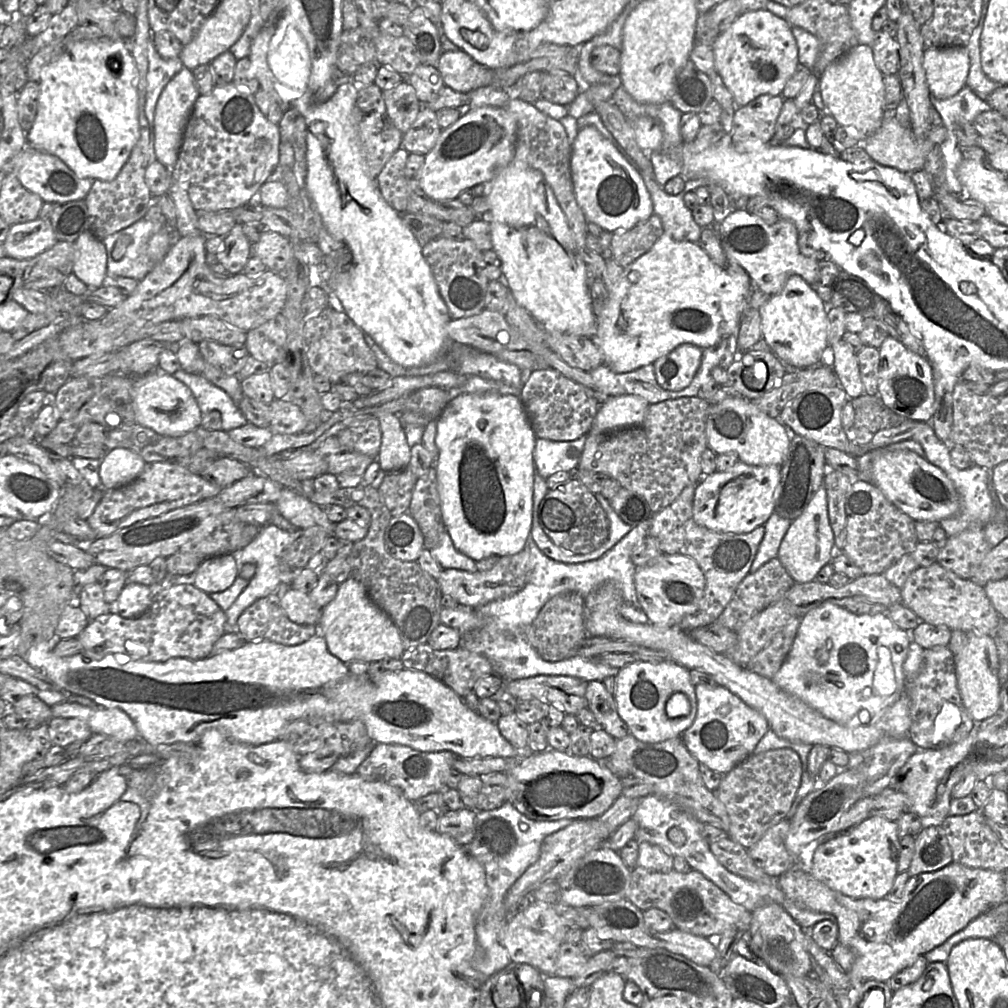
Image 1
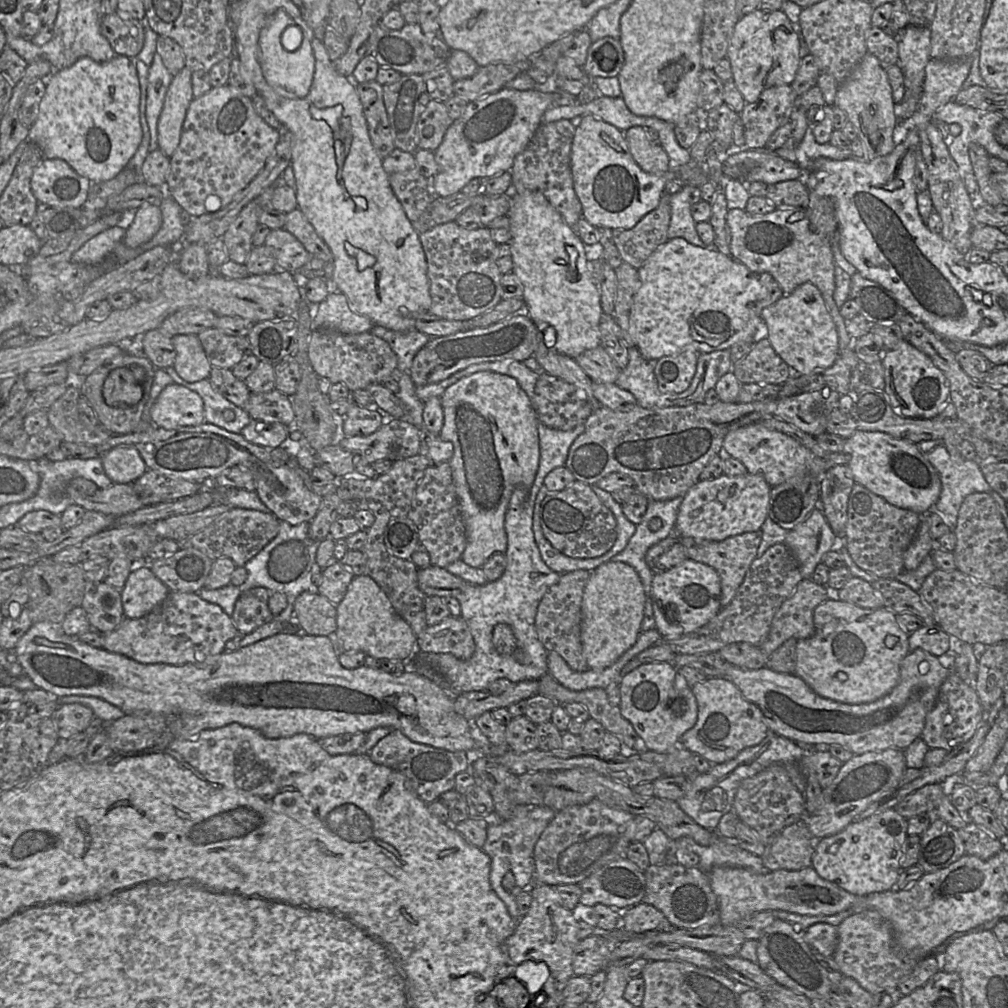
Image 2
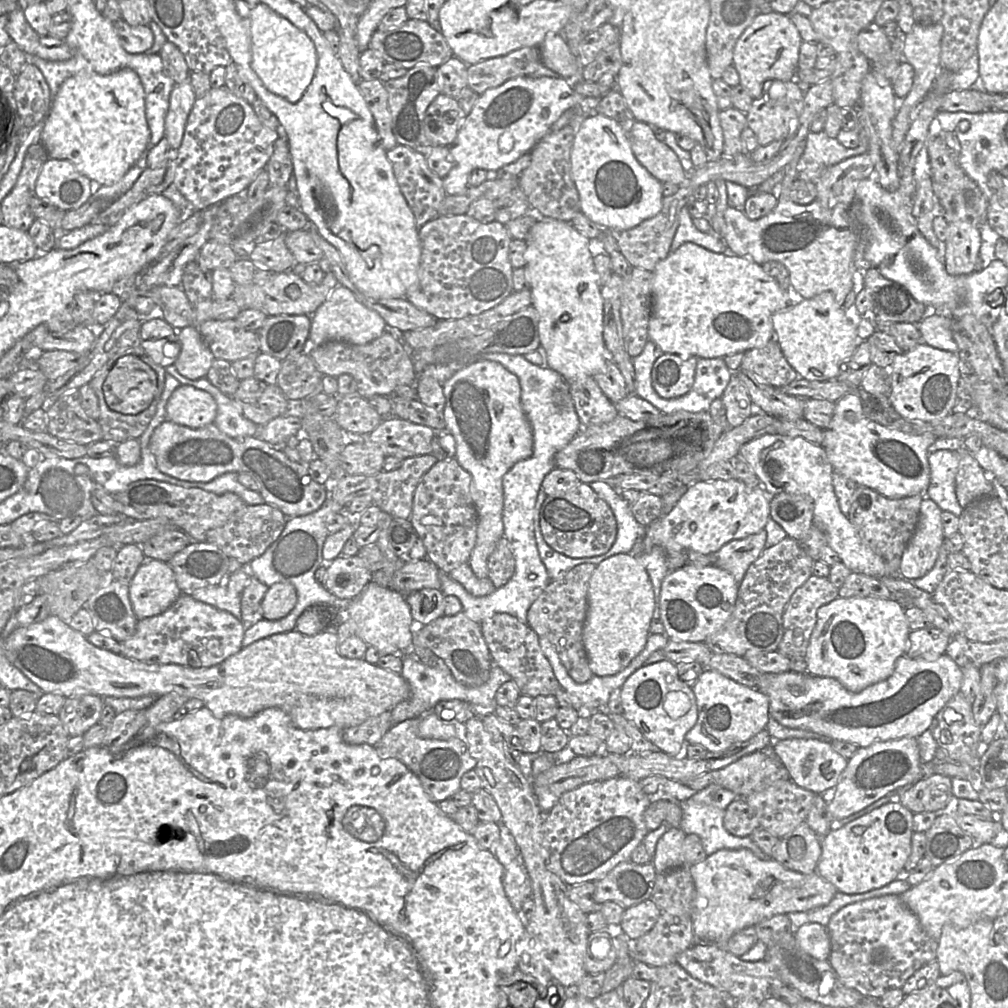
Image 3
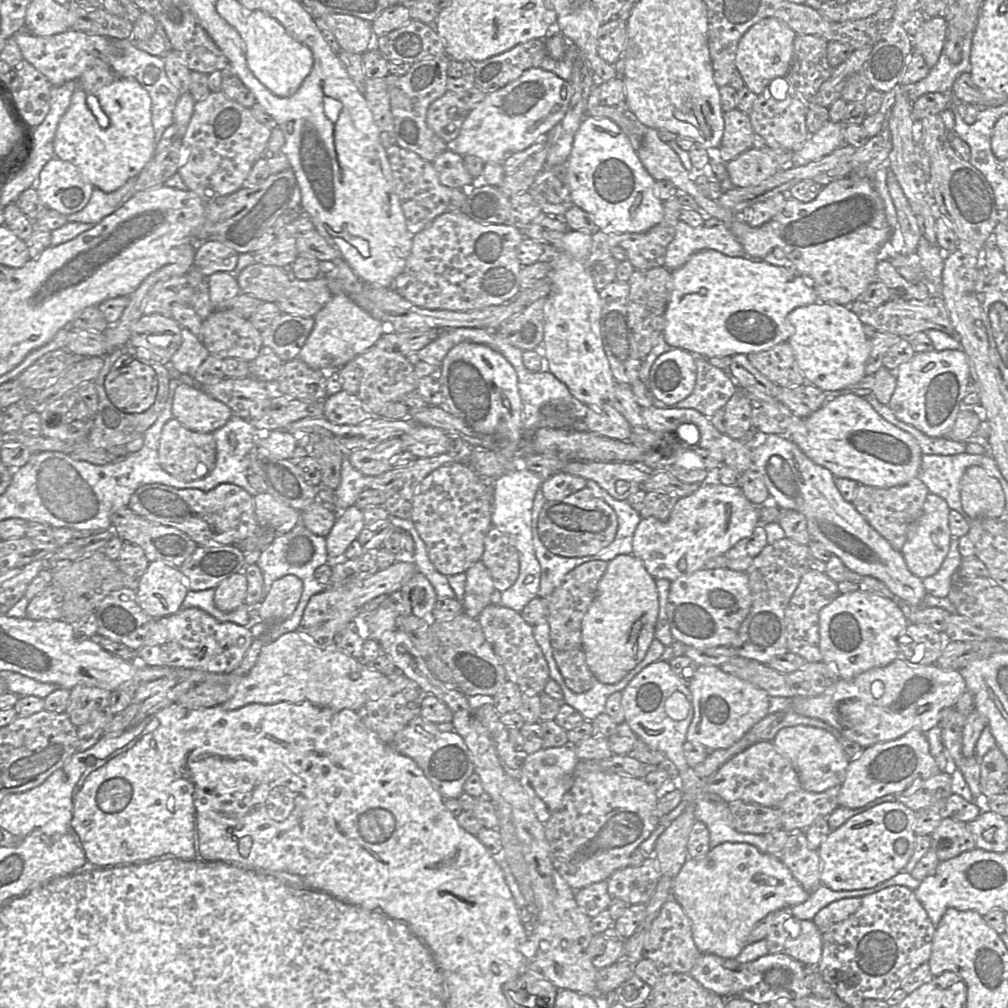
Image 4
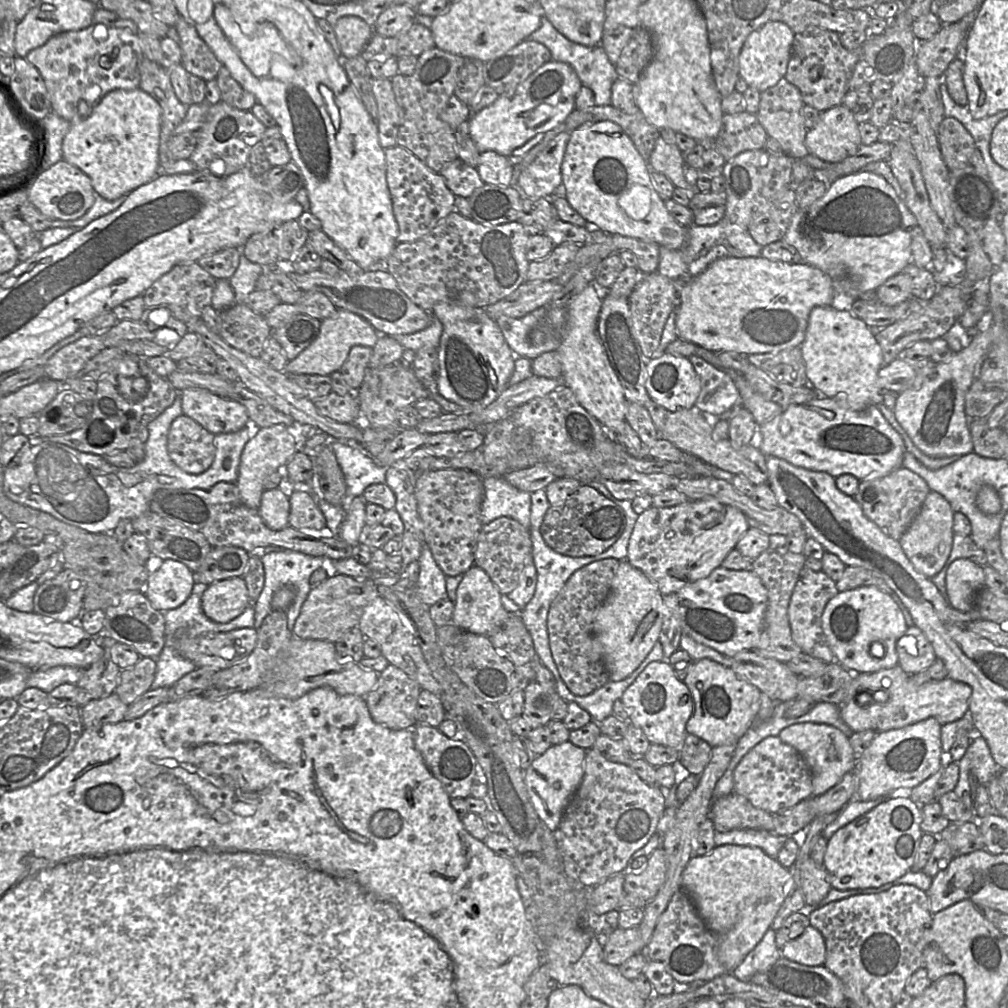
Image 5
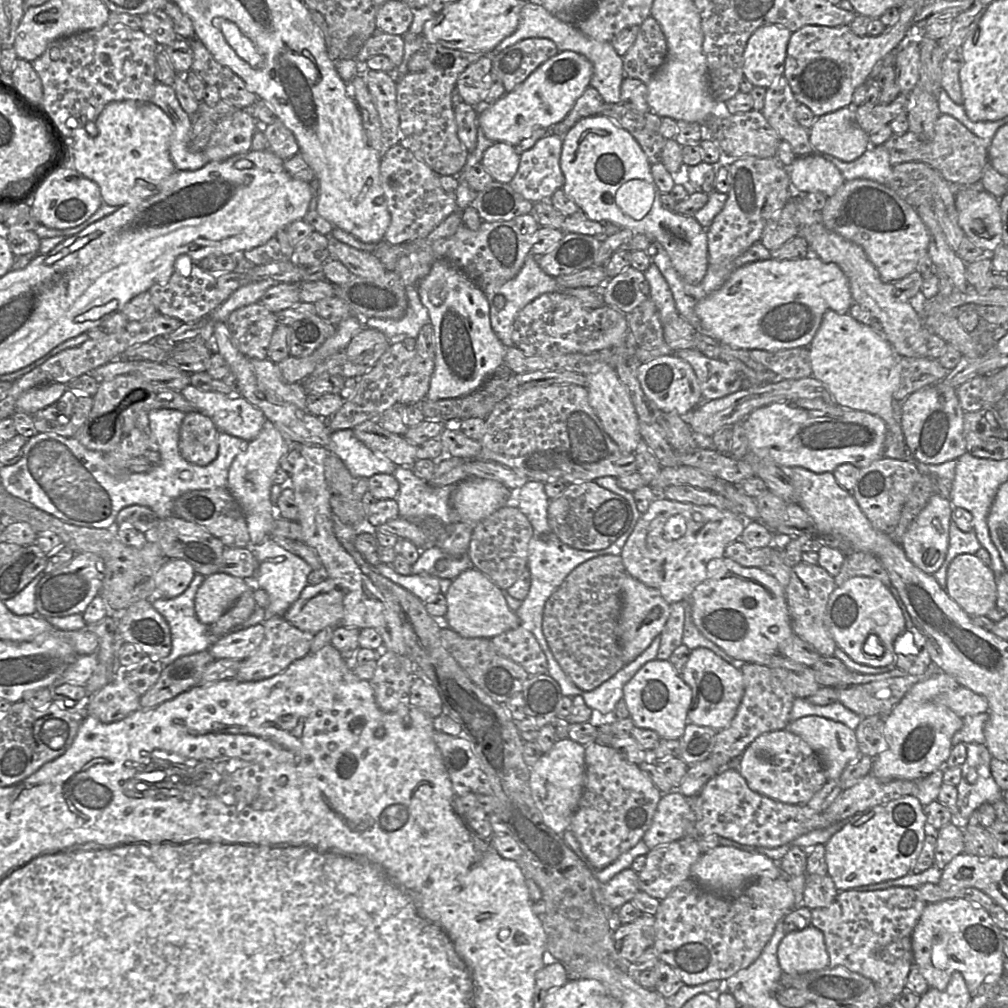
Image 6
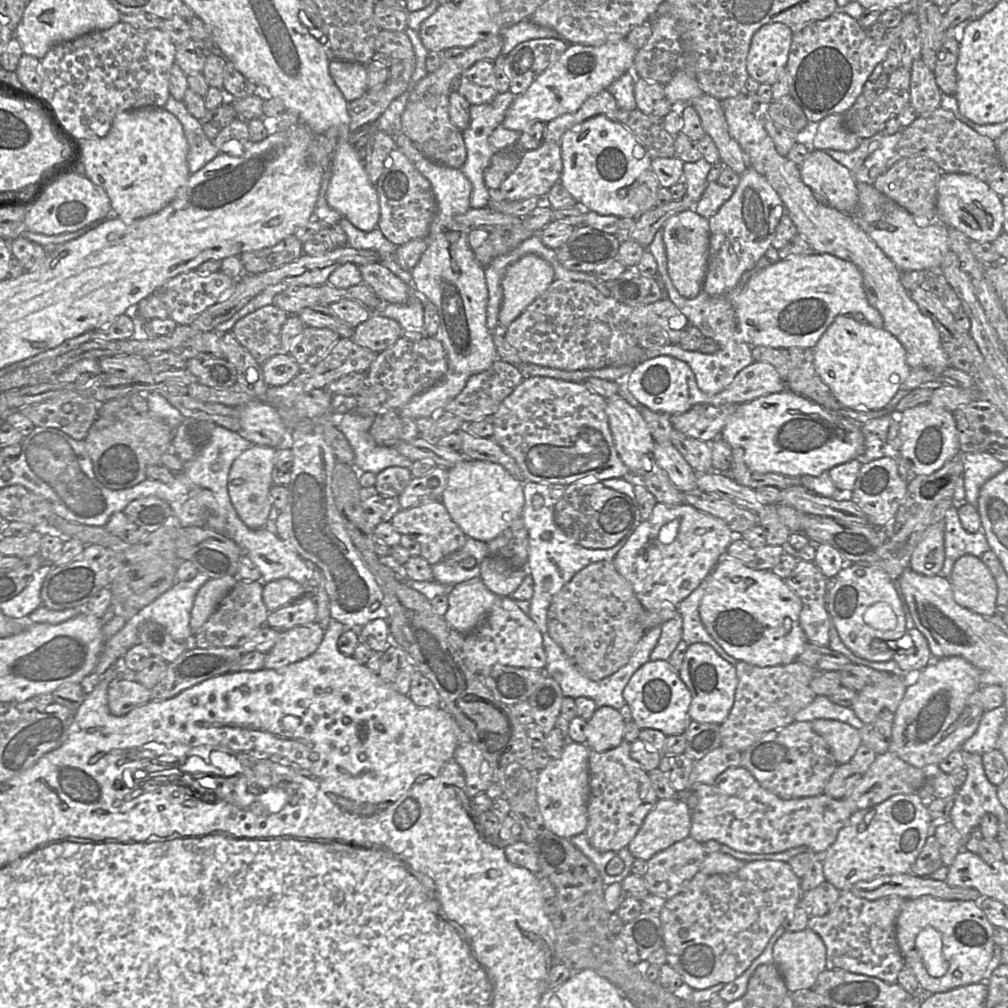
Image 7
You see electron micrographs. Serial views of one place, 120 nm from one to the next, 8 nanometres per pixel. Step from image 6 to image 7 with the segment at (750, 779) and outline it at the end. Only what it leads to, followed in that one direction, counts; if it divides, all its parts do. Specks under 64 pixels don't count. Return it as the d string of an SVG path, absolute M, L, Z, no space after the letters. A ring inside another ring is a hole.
M795 720L784 728L768 732L746 749L742 753L741 766L776 796L798 799L824 794L838 763L826 741L813 730L811 722Z

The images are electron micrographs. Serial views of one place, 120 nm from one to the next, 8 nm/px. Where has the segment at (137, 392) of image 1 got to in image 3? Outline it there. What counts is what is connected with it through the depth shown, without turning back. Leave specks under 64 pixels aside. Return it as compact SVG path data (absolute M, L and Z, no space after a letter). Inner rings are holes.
M180 385L166 404L166 420L192 429L214 424L217 403L206 391L190 385Z

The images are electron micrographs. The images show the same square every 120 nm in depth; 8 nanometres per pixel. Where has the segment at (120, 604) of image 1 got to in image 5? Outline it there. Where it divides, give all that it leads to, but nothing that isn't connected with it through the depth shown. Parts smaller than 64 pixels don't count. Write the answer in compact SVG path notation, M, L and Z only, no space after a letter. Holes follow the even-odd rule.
M165 559L149 573L143 593L154 609L165 612L182 605L194 584L192 570L179 561Z

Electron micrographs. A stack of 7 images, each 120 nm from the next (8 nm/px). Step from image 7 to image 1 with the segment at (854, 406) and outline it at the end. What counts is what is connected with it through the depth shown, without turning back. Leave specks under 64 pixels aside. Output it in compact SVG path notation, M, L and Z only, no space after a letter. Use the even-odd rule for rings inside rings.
M791 275L783 289L770 296L760 307L762 338L774 354L790 369L817 367L821 363L831 367L827 341L828 319L825 303L799 275Z

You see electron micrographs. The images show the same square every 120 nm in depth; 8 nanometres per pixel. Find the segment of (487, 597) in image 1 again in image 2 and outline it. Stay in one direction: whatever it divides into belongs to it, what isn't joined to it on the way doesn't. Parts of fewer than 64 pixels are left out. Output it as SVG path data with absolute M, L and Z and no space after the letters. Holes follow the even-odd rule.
M432 565L418 570L418 584L427 596L455 597L462 586L470 583L448 572L446 568Z

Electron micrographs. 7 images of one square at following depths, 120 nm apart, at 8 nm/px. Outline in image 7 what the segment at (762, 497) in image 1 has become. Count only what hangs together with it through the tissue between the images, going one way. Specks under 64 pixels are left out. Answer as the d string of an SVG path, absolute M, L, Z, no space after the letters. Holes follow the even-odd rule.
M657 502L650 518L645 521L641 521L640 525L628 539L626 544L620 549L613 559L613 563L621 576L623 576L632 586L636 598L641 603L646 611L659 610L664 606L677 606L687 598L700 584L705 580L711 572L714 570L718 562L726 555L726 550L729 544L734 540L733 531L727 526L727 524L720 518L714 517L713 515L698 510L697 508L683 503L680 505L666 505Z

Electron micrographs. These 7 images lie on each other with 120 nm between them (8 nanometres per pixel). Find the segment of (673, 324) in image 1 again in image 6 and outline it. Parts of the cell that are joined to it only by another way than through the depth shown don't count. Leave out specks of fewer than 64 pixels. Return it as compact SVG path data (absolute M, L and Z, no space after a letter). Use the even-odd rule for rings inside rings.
M810 255L804 259L754 261L737 268L722 286L697 303L695 313L701 322L701 332L722 344L747 350L777 351L808 347L826 311L845 314L852 304L849 282L840 267Z

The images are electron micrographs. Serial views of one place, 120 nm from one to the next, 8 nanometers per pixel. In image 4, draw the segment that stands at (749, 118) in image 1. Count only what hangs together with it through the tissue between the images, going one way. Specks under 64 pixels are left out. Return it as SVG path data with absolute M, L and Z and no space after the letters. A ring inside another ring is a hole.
M788 78L786 80L789 85L786 98L783 100L774 98L770 92L770 84L767 85L758 95L749 117L754 132L765 139L768 147L795 153L810 137L806 125L808 102L797 92Z

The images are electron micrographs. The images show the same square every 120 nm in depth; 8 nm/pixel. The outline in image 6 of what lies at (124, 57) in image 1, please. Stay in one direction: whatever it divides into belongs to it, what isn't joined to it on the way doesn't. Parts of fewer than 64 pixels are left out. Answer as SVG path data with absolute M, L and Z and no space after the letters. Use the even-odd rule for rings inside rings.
M124 100L109 102L94 122L98 130L96 136L90 136L86 128L80 127L74 137L69 138L68 164L99 186L103 203L108 205L121 207L139 203L156 194L161 182L176 170L169 154L174 130L171 118L150 101Z

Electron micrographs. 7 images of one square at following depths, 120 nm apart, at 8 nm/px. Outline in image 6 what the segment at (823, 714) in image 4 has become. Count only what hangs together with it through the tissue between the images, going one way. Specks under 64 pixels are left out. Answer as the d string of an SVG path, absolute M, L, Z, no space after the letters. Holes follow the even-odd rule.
M962 686L938 695L936 703L948 707L962 719L983 712L987 713L989 708L985 697Z

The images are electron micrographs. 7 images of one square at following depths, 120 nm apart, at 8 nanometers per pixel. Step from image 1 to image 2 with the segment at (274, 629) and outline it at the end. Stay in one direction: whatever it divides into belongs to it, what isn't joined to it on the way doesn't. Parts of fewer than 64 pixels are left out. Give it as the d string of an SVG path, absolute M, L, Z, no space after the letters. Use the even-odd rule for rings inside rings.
M254 587L241 594L232 614L240 634L251 633L275 618L268 607L270 593L267 588Z

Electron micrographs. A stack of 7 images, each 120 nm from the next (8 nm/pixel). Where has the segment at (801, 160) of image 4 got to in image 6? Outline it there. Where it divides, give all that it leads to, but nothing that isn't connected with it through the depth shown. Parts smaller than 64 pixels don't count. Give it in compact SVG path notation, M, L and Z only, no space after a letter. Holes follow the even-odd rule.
M844 107L817 117L809 129L809 139L819 154L832 155L844 162L856 160L871 146L869 134L856 122L853 107Z

